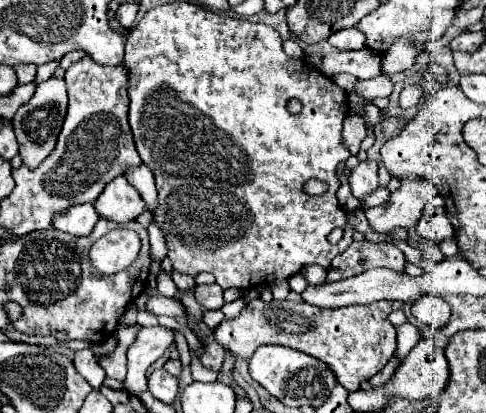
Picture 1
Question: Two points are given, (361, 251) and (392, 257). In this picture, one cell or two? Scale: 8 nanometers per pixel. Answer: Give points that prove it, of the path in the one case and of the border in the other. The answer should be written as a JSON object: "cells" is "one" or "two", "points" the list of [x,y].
{"cells":"one","points":[[377,254]]}

